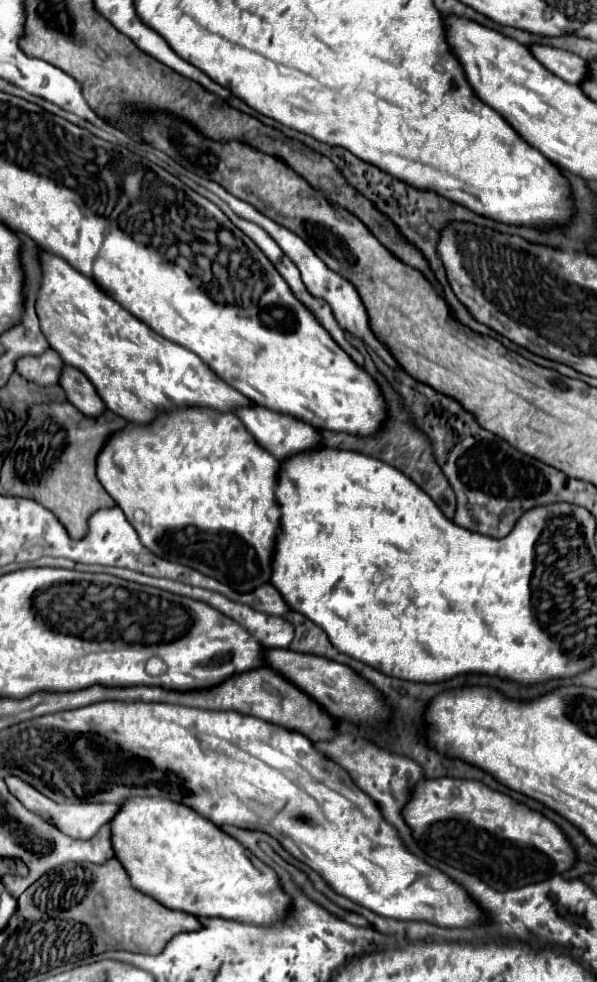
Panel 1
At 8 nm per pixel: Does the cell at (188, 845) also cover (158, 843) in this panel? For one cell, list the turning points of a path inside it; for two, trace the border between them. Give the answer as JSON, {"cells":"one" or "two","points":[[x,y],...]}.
{"cells":"one","points":[[171,839]]}

